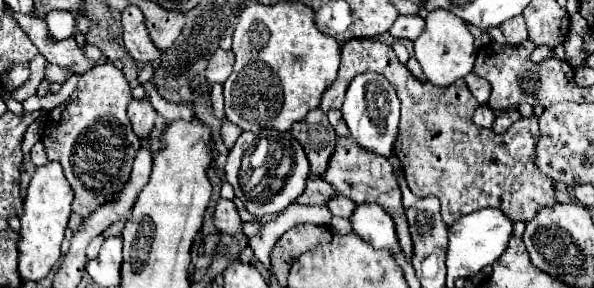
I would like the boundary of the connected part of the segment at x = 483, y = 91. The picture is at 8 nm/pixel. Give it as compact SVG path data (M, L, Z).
M468 73L464 79L466 79L470 93L478 99L478 103L486 103L488 97L490 97L490 83L482 77L476 77L474 73Z

